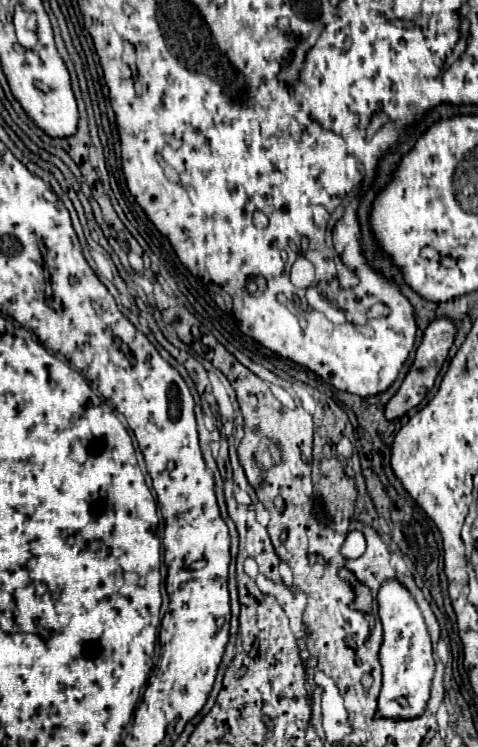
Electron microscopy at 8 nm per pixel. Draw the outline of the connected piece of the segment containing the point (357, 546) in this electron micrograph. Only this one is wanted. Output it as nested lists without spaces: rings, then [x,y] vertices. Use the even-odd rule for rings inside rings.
[[[354,530],[354,532],[348,532],[346,536],[346,542],[342,546],[342,556],[360,556],[366,548],[366,542],[364,542],[364,534]]]

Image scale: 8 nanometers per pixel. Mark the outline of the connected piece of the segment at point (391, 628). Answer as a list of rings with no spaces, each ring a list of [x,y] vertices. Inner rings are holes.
[[[386,580],[378,592],[380,622],[382,622],[382,688],[378,696],[376,716],[390,720],[412,720],[424,714],[430,698],[430,686],[434,678],[434,658],[430,636],[410,592],[396,580]]]

